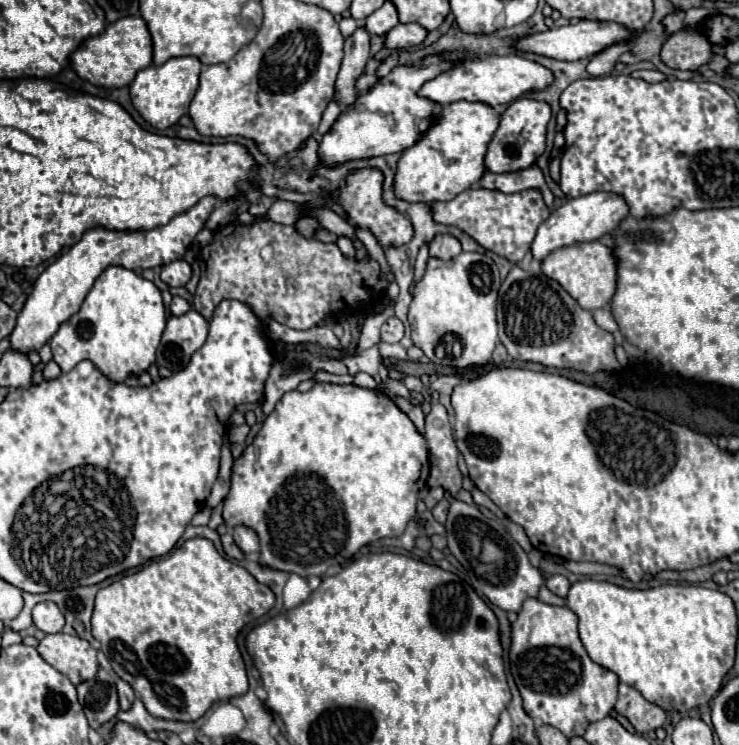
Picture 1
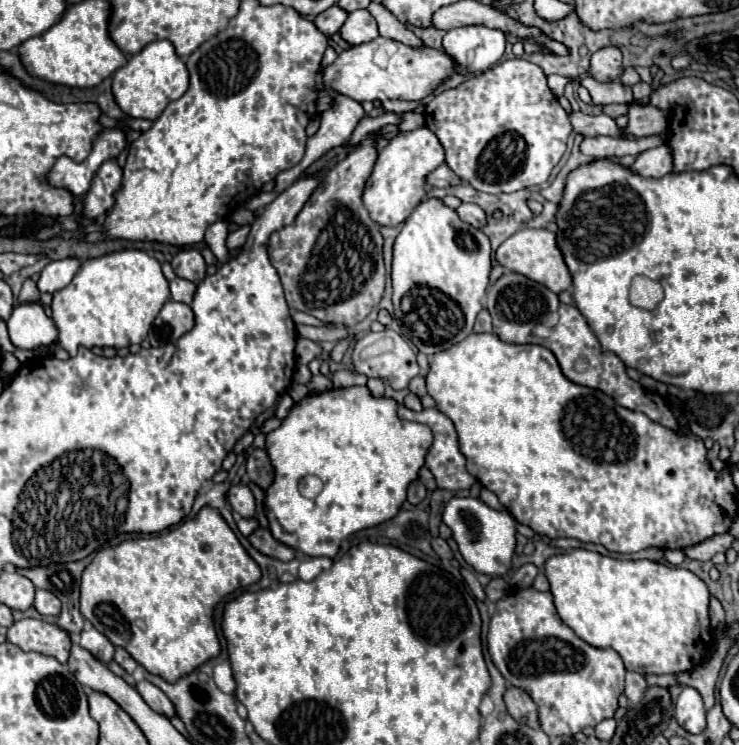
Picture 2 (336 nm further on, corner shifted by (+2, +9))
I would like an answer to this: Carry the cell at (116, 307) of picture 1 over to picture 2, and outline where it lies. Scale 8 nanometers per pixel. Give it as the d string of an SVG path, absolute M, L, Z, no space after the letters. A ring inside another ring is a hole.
M123 250L115 254L107 254L101 258L93 258L83 262L81 272L75 274L69 286L53 294L53 322L59 332L57 344L69 352L69 356L77 354L77 346L93 348L93 346L111 346L111 348L127 348L131 344L141 344L159 314L161 306L169 300L169 282L161 272L161 264L145 254L143 250Z

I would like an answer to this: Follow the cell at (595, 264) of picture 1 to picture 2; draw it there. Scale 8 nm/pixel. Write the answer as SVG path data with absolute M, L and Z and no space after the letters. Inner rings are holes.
M521 228L519 232L515 232L511 238L507 238L495 254L497 262L513 272L519 272L543 286L547 286L549 290L555 290L557 294L563 290L569 290L573 286L573 276L563 260L563 254L557 246L557 234L549 232L549 230L535 230L535 228Z

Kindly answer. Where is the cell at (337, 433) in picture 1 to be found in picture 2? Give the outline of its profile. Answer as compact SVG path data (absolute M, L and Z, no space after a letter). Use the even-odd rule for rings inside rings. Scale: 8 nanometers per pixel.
M367 386L311 392L295 402L289 414L281 420L281 426L269 432L265 440L265 450L275 468L273 484L265 490L265 514L277 542L313 558L333 558L347 536L387 522L399 512L407 498L407 486L417 478L425 454L433 444L433 434L425 424L401 420L397 408L399 404L393 398L377 398ZM303 476L317 476L323 482L323 490L317 498L309 500L299 494L299 480Z

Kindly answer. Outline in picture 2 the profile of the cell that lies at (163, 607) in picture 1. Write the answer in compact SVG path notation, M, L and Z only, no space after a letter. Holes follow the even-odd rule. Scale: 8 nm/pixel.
M205 506L195 518L185 520L159 536L133 538L115 548L101 550L81 578L81 614L115 646L125 648L147 672L175 684L221 652L213 622L215 606L237 588L259 580L261 570L257 562L245 552L221 514Z

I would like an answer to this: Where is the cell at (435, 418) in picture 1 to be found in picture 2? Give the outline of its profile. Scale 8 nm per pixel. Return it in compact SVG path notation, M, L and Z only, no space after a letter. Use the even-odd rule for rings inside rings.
M425 408L421 412L415 412L415 414L399 414L401 418L409 418L415 420L415 422L421 422L421 424L427 424L433 432L433 446L425 458L425 466L431 470L431 474L435 476L437 480L437 486L443 488L443 490L451 490L451 492L457 492L457 490L465 490L465 488L471 488L475 478L467 472L465 468L465 456L461 454L459 450L459 440L457 440L457 432L455 432L455 426L453 422L443 414L439 412L437 408Z

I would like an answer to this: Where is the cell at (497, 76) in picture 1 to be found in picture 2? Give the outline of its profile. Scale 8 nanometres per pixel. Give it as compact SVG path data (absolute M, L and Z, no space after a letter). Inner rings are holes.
M377 36L371 42L353 46L337 56L337 60L325 68L323 80L335 92L345 94L357 102L365 100L423 100L433 94L443 82L447 82L457 72L457 62L445 54L445 50L437 50L431 46L407 46L395 40L387 40Z

